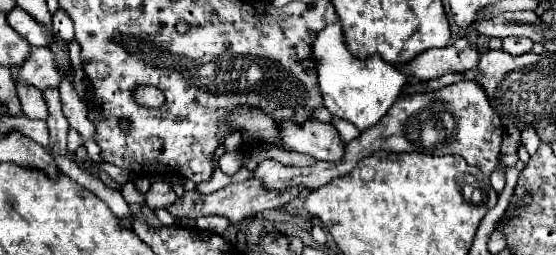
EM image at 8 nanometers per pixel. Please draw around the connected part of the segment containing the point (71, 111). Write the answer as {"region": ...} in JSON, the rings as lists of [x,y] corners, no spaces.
{"region":[[[63,79],[59,85],[59,97],[63,105],[63,113],[69,125],[83,137],[83,141],[95,141],[95,125],[87,119],[87,109],[83,101],[77,97],[69,79]]]}

